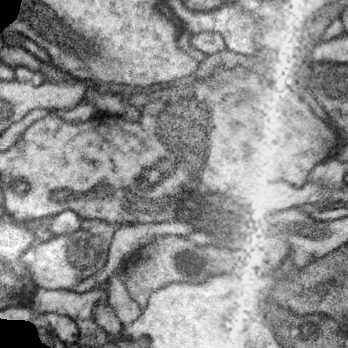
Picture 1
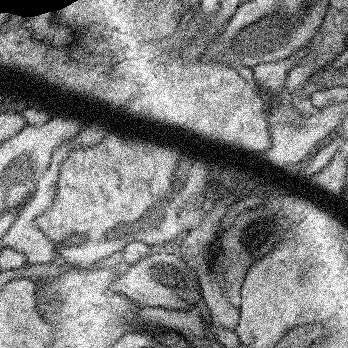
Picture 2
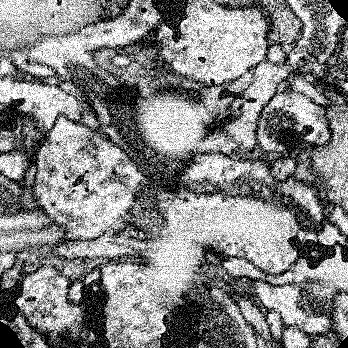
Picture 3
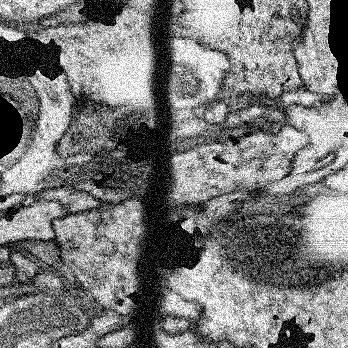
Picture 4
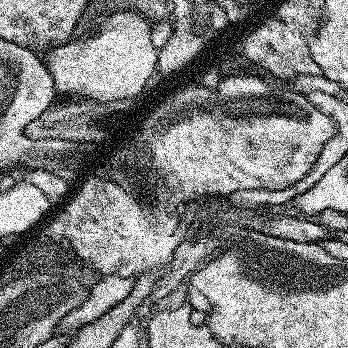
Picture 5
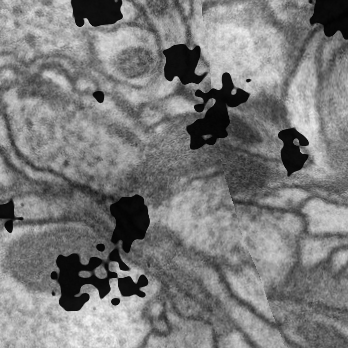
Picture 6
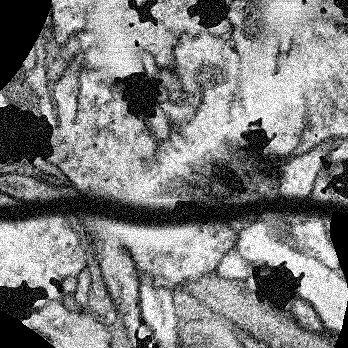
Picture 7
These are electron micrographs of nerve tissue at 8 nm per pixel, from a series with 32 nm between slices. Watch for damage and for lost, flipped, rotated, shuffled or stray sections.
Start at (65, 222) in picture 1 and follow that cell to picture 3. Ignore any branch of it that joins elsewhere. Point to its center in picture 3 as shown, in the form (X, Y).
(284, 168)

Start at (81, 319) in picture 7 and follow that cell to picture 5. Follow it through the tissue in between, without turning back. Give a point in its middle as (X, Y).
(173, 339)

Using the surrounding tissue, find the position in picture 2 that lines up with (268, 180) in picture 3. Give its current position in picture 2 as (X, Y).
(141, 238)

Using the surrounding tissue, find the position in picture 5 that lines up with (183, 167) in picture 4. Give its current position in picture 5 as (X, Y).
(189, 146)

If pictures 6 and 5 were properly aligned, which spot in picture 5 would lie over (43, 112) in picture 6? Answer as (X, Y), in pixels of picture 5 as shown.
(266, 134)

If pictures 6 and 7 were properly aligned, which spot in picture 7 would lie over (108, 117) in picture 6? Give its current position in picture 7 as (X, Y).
(134, 140)

